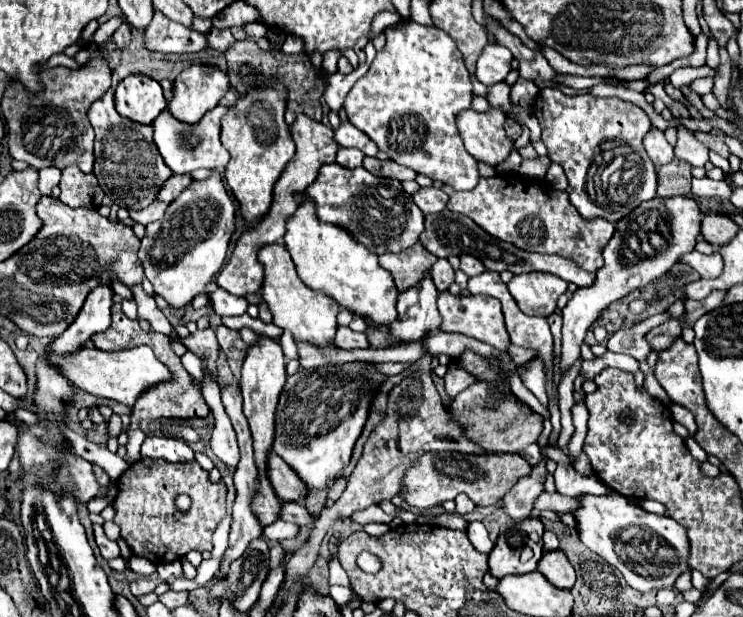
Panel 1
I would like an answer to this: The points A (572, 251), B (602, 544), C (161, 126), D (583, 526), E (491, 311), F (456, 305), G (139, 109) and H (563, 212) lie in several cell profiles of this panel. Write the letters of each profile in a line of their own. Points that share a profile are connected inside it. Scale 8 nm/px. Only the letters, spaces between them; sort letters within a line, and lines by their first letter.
A H
B D
C
E F
G

